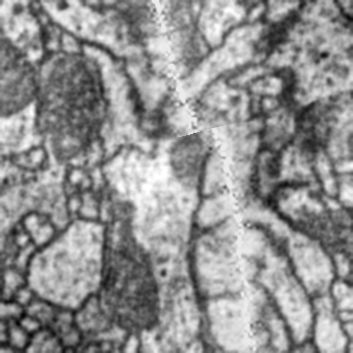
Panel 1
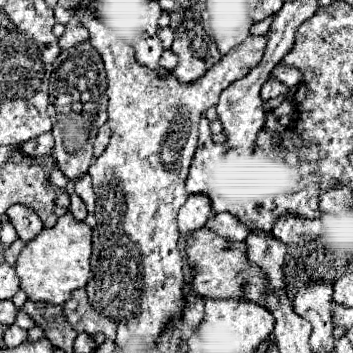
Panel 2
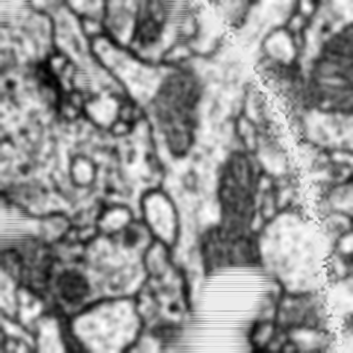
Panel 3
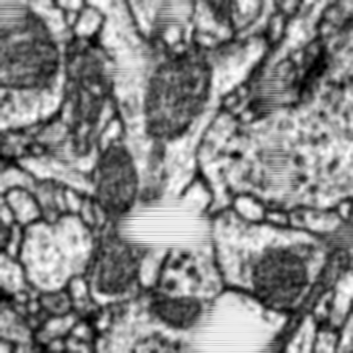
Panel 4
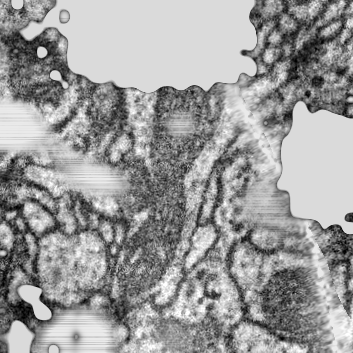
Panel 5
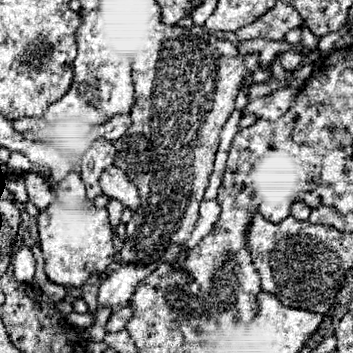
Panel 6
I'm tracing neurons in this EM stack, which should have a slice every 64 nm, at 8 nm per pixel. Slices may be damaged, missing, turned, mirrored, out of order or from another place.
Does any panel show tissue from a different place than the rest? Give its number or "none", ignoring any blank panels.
none

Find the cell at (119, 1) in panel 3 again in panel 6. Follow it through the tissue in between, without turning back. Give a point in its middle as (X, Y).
(239, 5)

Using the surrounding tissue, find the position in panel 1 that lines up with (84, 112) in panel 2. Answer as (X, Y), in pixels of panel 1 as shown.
(75, 126)

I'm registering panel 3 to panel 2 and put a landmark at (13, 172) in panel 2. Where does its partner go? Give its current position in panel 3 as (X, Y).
(342, 181)

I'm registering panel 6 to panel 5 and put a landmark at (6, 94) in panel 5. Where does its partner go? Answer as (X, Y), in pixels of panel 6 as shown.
(6, 72)

